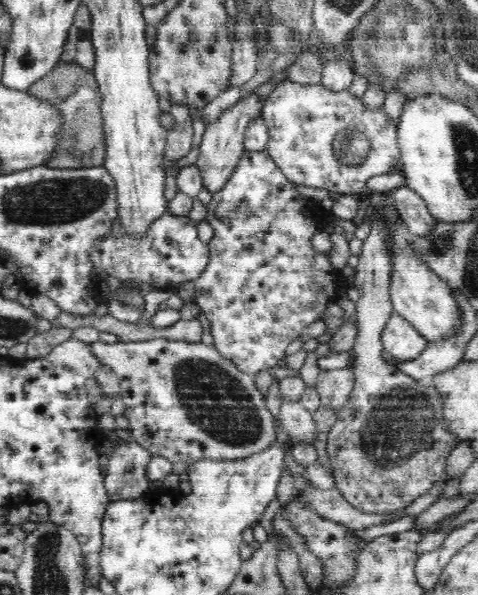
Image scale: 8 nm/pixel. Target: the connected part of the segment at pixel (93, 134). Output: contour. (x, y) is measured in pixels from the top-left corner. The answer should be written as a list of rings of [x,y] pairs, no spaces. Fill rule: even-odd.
[[[60,61],[48,75],[33,83],[28,92],[30,98],[52,104],[60,117],[53,153],[43,163],[46,167],[80,170],[104,166],[106,142],[101,114],[102,97],[93,71],[82,68],[75,61]]]

